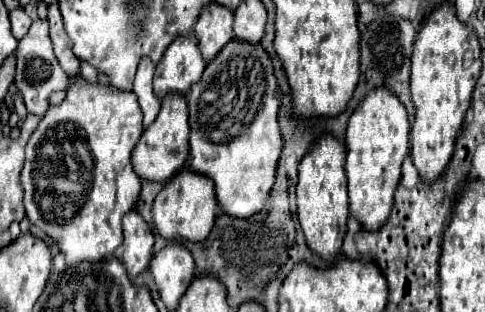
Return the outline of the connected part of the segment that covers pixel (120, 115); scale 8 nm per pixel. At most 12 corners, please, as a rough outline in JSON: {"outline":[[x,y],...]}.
{"outline":[[79,77],[27,143],[27,217],[111,257],[141,179],[135,93]]}

